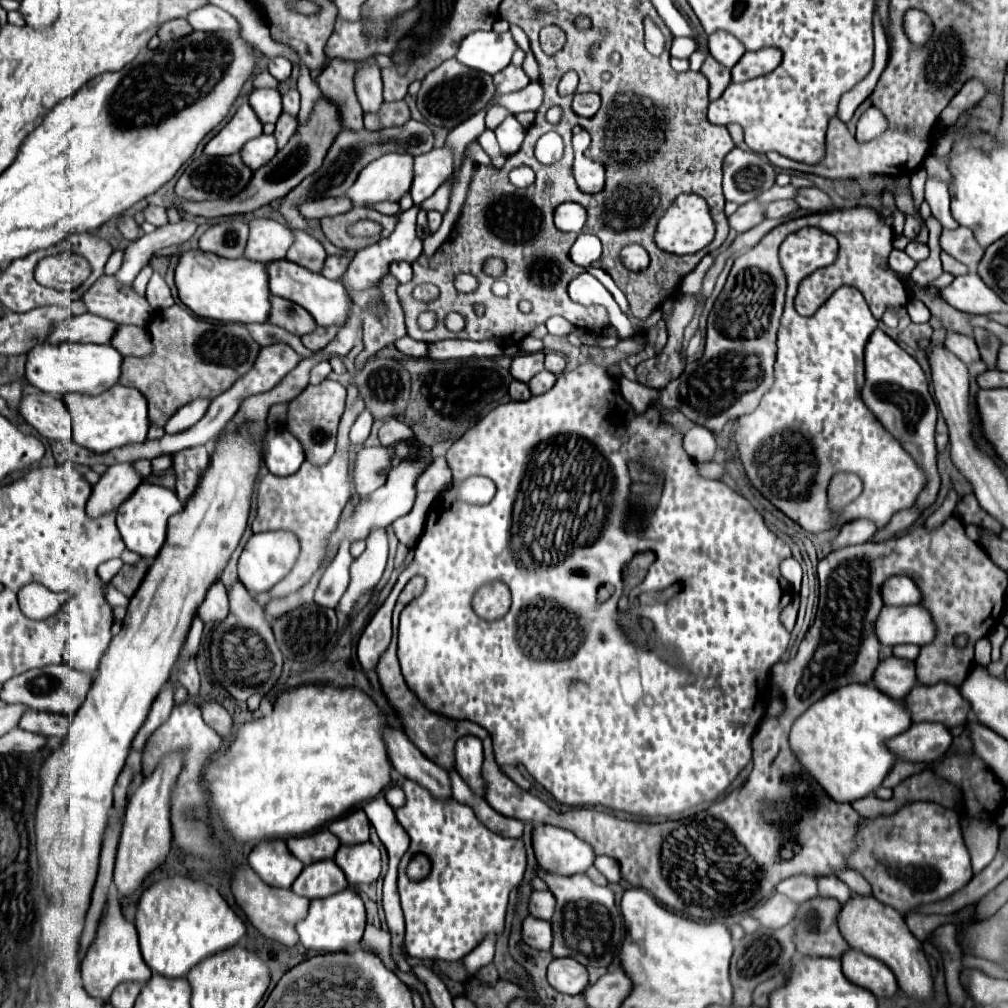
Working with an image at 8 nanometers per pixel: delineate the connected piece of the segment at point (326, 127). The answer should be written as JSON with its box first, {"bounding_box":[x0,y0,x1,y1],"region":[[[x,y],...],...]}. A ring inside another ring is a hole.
{"bounding_box":[179,97,341,217],"region":[[[325,97],[315,105],[309,121],[305,125],[301,125],[297,129],[297,135],[293,135],[293,139],[285,145],[285,149],[281,149],[265,167],[253,171],[251,181],[247,183],[247,187],[229,197],[229,199],[217,199],[217,201],[201,201],[201,203],[193,203],[193,201],[185,201],[179,203],[179,209],[183,209],[189,215],[201,215],[201,217],[223,217],[223,215],[241,215],[241,213],[251,213],[263,205],[269,205],[277,199],[283,199],[293,187],[297,187],[307,175],[311,175],[313,171],[317,171],[325,159],[325,153],[329,149],[329,145],[333,143],[333,139],[337,137],[337,133],[341,131],[341,119],[339,119],[339,111],[333,103],[329,103]]]}

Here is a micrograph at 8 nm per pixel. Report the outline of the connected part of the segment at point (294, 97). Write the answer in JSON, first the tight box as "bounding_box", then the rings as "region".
{"bounding_box":[283,89,299,115],"region":[[[289,89],[283,95],[283,113],[289,113],[289,115],[299,113],[299,91],[297,89]]]}

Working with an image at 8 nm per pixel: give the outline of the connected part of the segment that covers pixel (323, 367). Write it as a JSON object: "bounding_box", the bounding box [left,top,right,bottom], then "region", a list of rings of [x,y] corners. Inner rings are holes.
{"bounding_box":[311,361,331,385],"region":[[[325,361],[325,363],[319,363],[317,367],[313,367],[313,371],[311,371],[311,383],[313,385],[317,385],[317,383],[321,383],[323,379],[327,379],[327,375],[331,373],[331,365]]]}

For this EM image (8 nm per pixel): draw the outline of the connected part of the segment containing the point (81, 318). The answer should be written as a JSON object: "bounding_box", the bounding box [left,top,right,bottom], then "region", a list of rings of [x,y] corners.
{"bounding_box":[45,313,117,343],"region":[[[93,313],[75,315],[67,321],[61,321],[51,335],[45,339],[49,343],[77,341],[77,343],[109,343],[117,331],[117,323],[97,317]]]}

